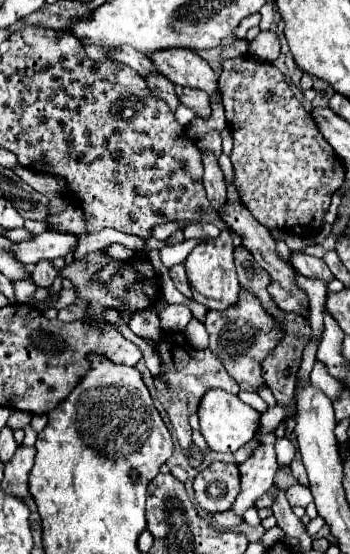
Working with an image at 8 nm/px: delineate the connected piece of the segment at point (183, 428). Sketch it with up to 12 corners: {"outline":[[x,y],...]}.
{"outline":[[171,332],[143,340],[161,358],[157,398],[185,452],[189,416],[211,388],[239,394],[219,358]]}

